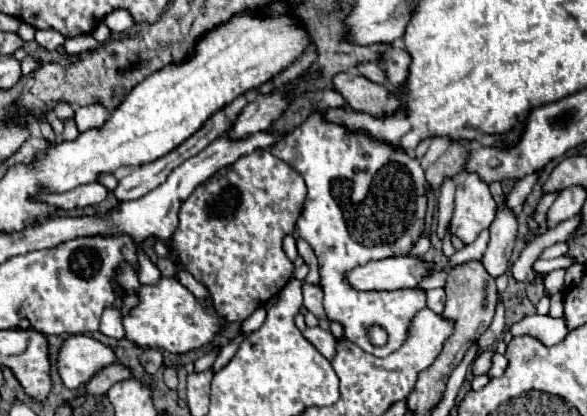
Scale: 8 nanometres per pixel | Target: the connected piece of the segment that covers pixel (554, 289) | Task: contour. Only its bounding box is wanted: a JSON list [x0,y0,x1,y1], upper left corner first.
[545,270,565,296]

